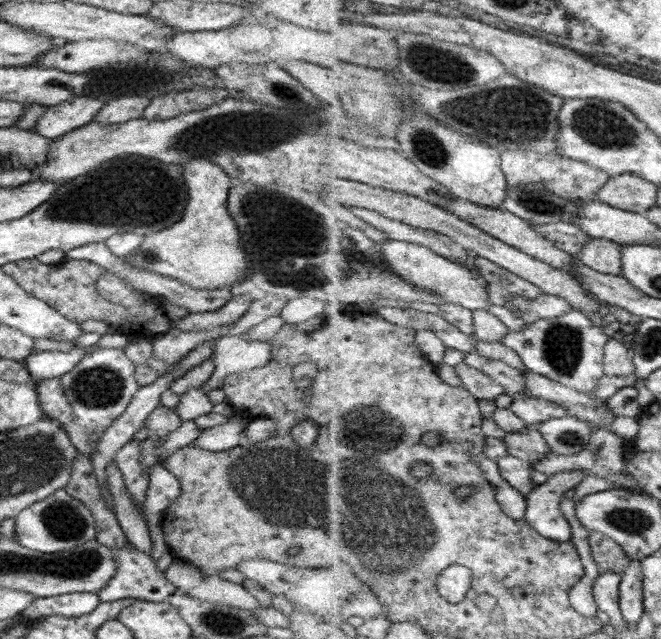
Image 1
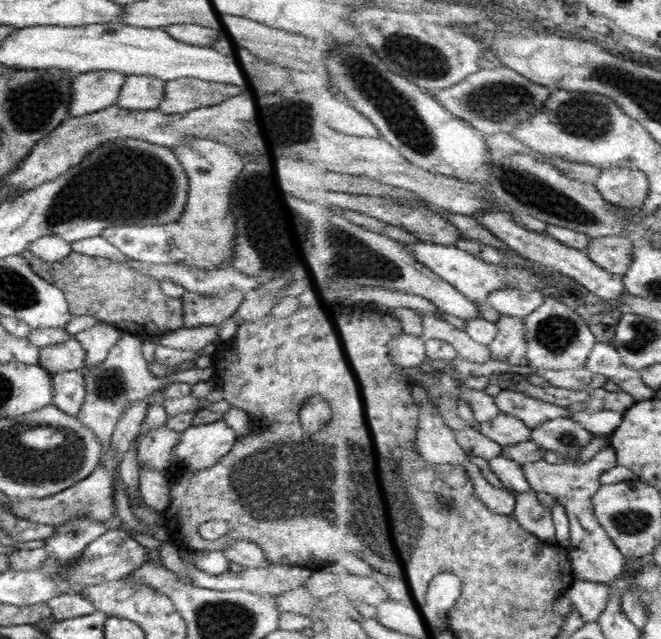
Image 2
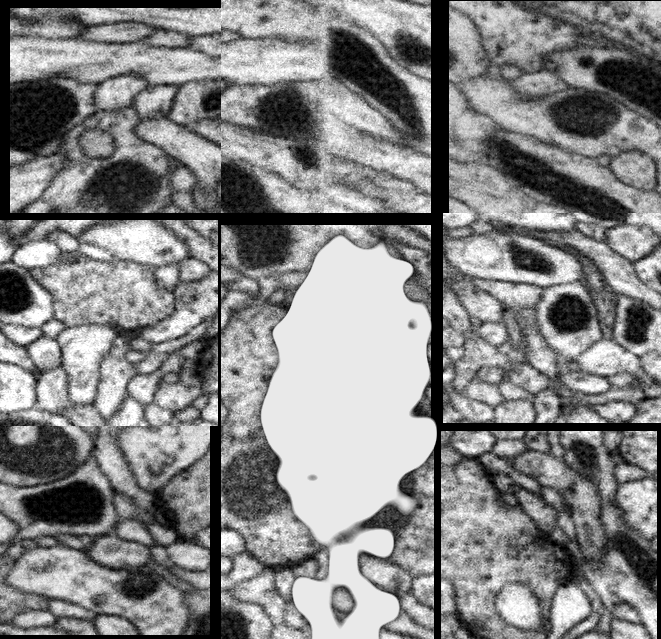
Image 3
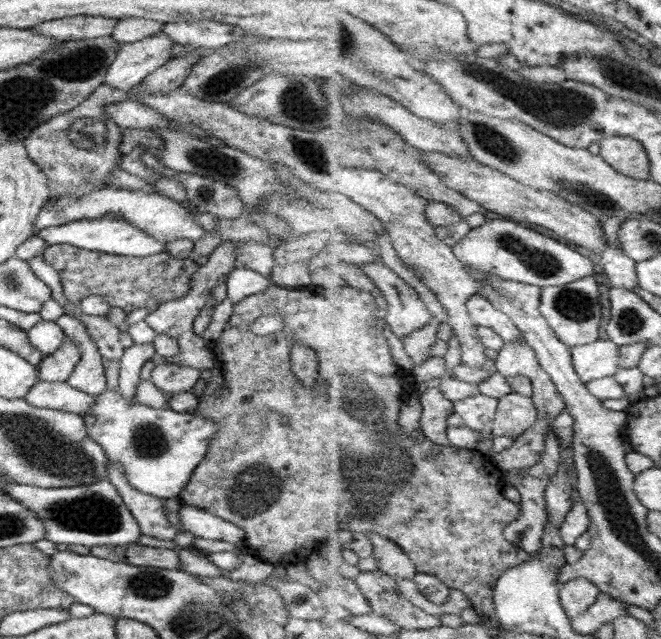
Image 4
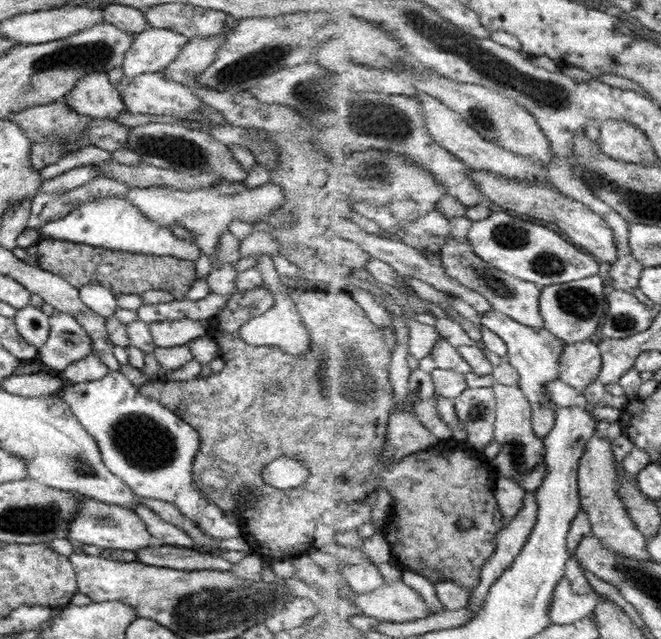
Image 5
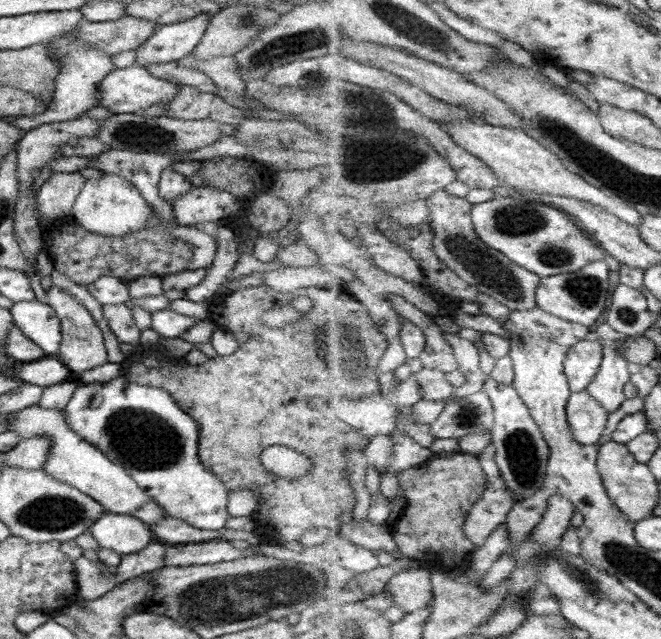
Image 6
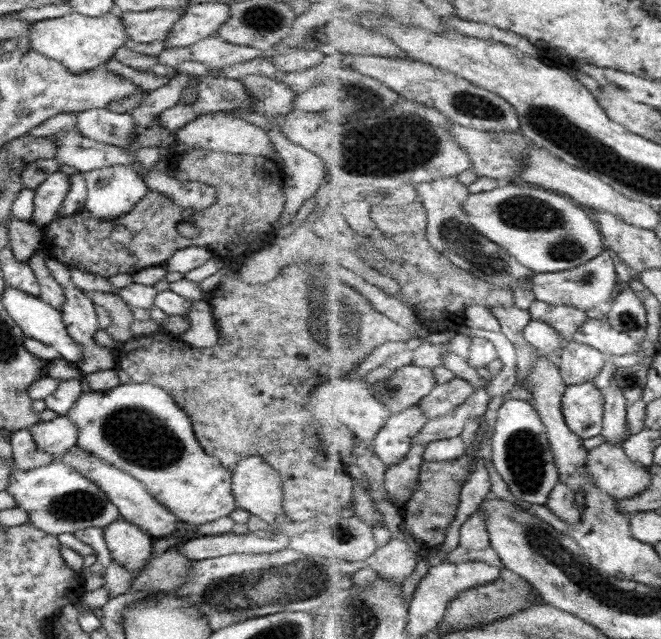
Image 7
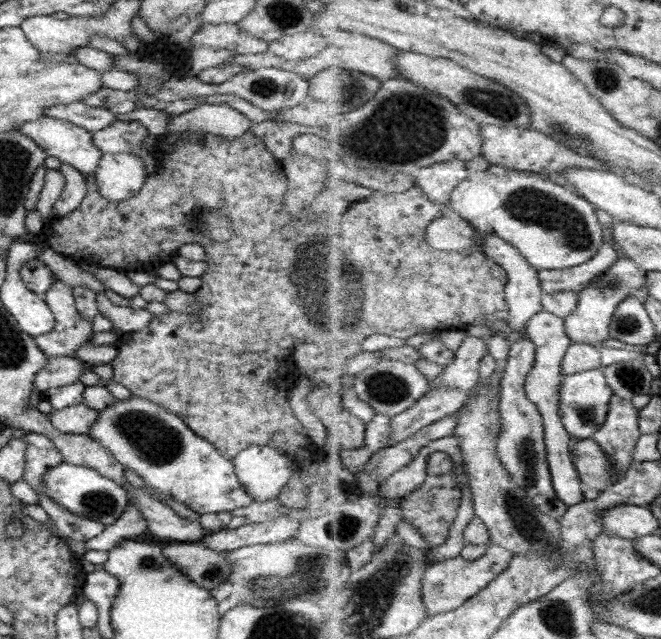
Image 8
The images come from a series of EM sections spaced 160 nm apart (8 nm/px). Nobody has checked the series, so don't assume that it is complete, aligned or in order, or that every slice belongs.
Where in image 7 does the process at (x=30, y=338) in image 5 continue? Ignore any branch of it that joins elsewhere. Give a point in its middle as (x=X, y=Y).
(x=40, y=322)

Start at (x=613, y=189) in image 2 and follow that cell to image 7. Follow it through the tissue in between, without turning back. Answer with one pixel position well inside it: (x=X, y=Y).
(x=639, y=118)

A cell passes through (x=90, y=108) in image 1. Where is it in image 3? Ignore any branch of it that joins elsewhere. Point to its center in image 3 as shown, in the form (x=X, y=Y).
(x=115, y=93)

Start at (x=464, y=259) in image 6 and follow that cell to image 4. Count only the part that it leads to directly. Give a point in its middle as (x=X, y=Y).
(x=626, y=560)

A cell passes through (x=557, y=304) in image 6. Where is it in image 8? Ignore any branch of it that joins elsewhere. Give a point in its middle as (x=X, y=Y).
(x=574, y=280)

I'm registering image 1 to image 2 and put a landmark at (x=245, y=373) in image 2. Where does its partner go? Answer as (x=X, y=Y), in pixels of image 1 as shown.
(x=235, y=370)

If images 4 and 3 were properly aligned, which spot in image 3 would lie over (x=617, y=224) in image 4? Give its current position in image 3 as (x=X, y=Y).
(x=619, y=220)

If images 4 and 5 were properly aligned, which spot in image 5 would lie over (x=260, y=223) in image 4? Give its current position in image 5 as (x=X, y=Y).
(x=260, y=229)

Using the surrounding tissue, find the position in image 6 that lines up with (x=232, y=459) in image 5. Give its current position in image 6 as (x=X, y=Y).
(x=236, y=454)

